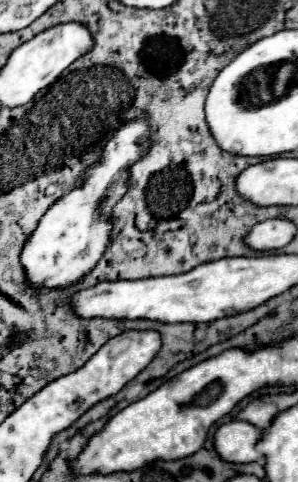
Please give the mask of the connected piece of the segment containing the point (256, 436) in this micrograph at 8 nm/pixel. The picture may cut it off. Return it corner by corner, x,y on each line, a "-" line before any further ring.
228,421
218,427
214,435
214,447
224,461
252,463
262,459
256,451
256,443
262,439
262,429
248,421

